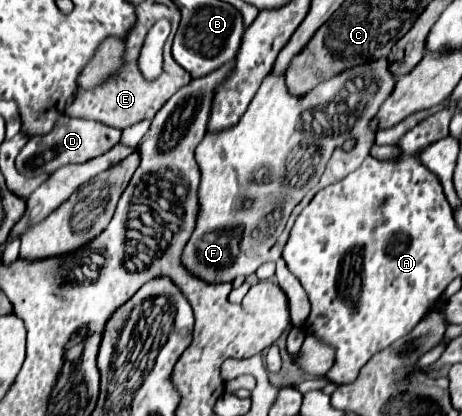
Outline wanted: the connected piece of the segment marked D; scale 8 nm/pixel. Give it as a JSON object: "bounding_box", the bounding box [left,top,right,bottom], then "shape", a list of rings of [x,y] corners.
{"bounding_box":[17,117,121,177],"shape":[[[61,117],[55,125],[55,129],[49,135],[43,137],[33,137],[27,141],[27,145],[21,149],[17,155],[17,171],[25,177],[35,177],[41,173],[55,173],[59,167],[69,165],[69,163],[85,163],[93,157],[103,155],[109,151],[113,145],[119,143],[121,131],[107,127],[99,121],[85,121],[85,119],[75,119],[75,117]]]}

